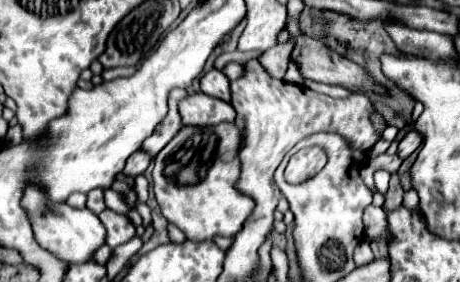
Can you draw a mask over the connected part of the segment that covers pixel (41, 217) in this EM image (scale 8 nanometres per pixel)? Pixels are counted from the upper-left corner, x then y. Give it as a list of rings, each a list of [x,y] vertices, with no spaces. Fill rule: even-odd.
[[[29,184],[23,198],[21,198],[21,206],[27,212],[27,218],[33,226],[33,238],[35,242],[57,254],[61,260],[67,260],[69,264],[79,264],[79,262],[89,262],[91,254],[105,244],[105,226],[101,224],[101,220],[97,218],[97,214],[93,214],[89,208],[71,208],[69,204],[61,202],[61,204],[51,204],[45,190],[37,184]]]

